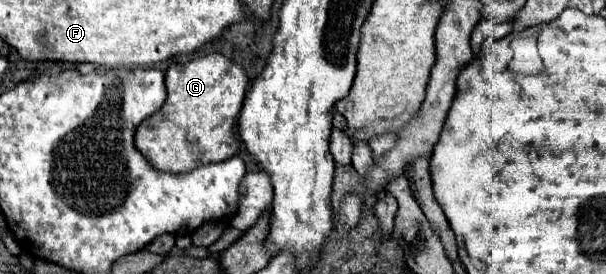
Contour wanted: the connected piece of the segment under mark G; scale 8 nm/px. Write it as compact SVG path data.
M209 53L199 59L193 59L185 65L173 63L165 73L165 87L167 87L167 101L165 105L151 117L147 117L135 131L135 147L143 153L145 159L149 159L151 167L163 173L189 173L197 167L203 167L207 163L221 163L229 157L233 157L239 151L239 141L235 137L235 119L241 111L245 91L247 91L249 79L241 65L225 59L219 53Z

